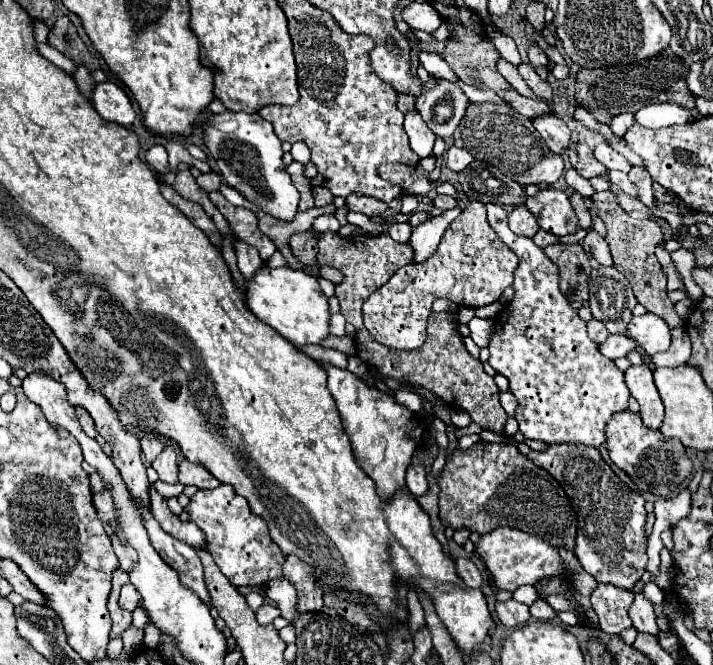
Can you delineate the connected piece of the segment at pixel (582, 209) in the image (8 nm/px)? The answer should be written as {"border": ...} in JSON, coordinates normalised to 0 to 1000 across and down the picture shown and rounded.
{"border":[[[809,287],[801,293],[801,305],[804,305],[804,311],[806,311],[806,320],[809,320],[809,326],[812,326],[812,332],[815,332],[815,341],[820,338],[826,338],[829,335],[829,326],[826,326],[826,314],[823,314],[823,308],[820,308],[820,296],[815,296]]]}

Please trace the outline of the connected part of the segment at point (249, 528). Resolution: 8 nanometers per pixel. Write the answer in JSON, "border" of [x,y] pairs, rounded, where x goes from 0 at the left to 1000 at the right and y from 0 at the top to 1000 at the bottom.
{"border":[[[307,729],[304,735],[279,735],[268,747],[259,768],[265,771],[265,780],[288,802],[293,817],[290,826],[324,880],[363,883],[397,865],[400,835],[386,820],[386,814],[380,814],[374,786],[352,771],[346,750],[335,747],[324,729]]]}

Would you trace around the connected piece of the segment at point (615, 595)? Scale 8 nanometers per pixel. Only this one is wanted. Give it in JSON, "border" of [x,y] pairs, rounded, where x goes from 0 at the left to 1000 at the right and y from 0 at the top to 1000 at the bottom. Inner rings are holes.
{"border":[[[837,880],[837,886],[829,892],[829,910],[840,925],[840,943],[846,952],[865,955],[885,943],[885,931],[879,928],[885,904],[885,889],[865,886],[860,880]]]}

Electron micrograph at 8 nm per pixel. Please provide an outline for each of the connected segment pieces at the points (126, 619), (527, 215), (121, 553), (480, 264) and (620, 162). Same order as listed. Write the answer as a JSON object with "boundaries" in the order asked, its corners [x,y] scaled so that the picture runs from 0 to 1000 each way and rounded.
{"boundaries":[[[[156,886],[156,892],[153,892],[153,922],[156,922],[156,931],[158,931],[156,958],[161,958],[161,961],[170,958],[178,943],[184,943],[184,922],[175,919],[175,916],[170,916],[164,910],[164,901],[167,901],[167,889]]],[[[728,308],[714,320],[714,341],[719,350],[736,356],[748,356],[756,347],[756,335],[750,332],[750,323],[736,308]]],[[[158,808],[158,823],[161,823],[161,832],[167,838],[167,850],[173,859],[184,859],[187,856],[187,847],[189,847],[189,829],[178,820],[173,820],[164,808]]],[[[661,302],[649,320],[624,344],[616,374],[593,395],[576,395],[548,414],[509,459],[509,480],[518,501],[548,525],[585,525],[596,513],[596,489],[610,447],[630,450],[649,462],[675,462],[697,453],[719,429],[725,383],[697,356],[683,335],[683,314]]],[[[849,212],[840,215],[832,230],[835,230],[835,236],[837,236],[851,254],[871,254],[871,257],[879,257],[879,254],[882,254],[877,236],[868,233],[868,230],[865,230],[854,215],[849,215]]]]}

